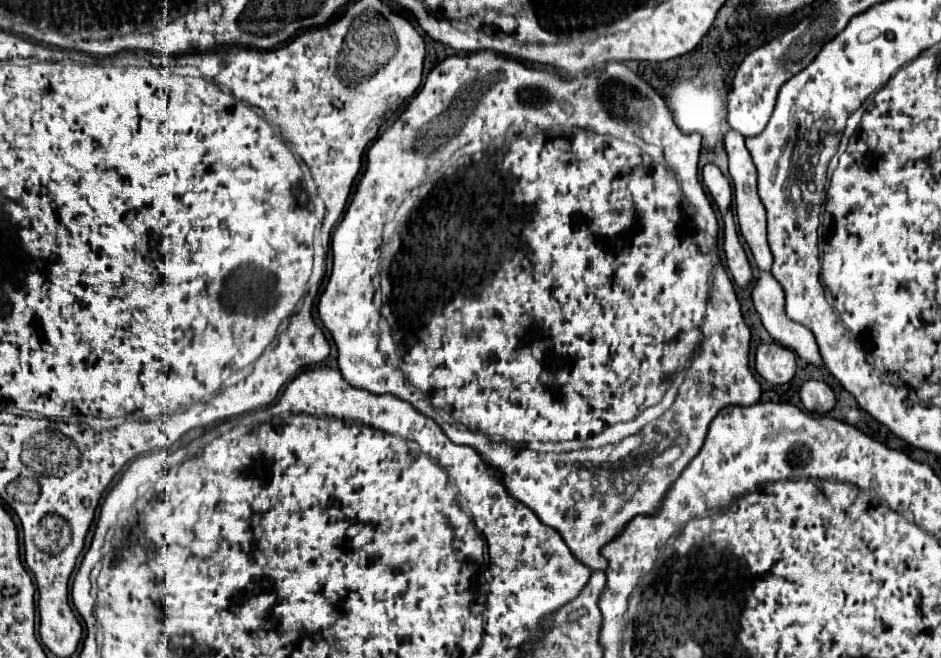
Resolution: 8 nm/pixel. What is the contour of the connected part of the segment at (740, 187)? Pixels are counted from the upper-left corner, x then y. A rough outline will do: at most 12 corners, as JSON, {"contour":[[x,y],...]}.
{"contour":[[730,130],[726,152],[740,234],[770,272],[766,210],[744,136]]}

